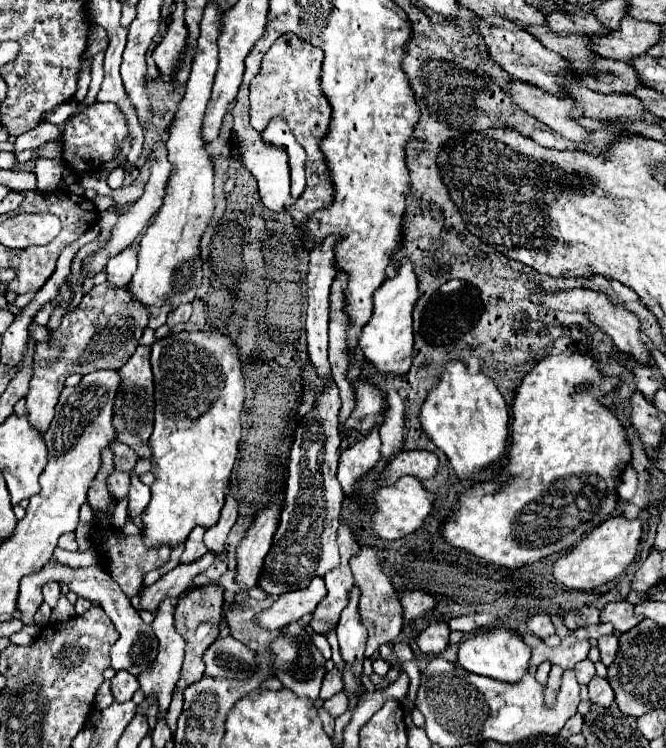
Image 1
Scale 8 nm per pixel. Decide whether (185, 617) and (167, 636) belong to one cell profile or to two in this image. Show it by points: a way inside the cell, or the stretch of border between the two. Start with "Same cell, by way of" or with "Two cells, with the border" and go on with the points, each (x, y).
Two cells, with the border (174, 691), (176, 682), (180, 679), (186, 645), (184, 637), (180, 636), (179, 632), (176, 632), (174, 620), (176, 600)

